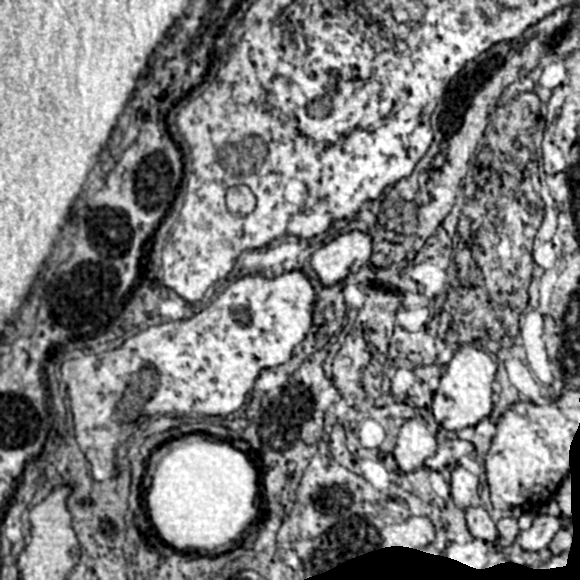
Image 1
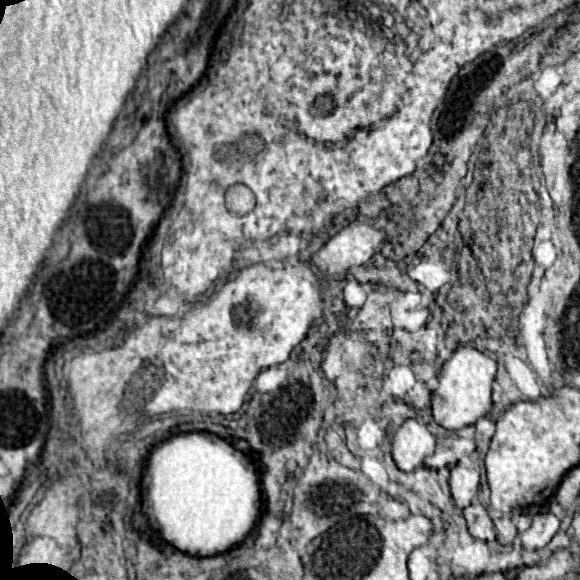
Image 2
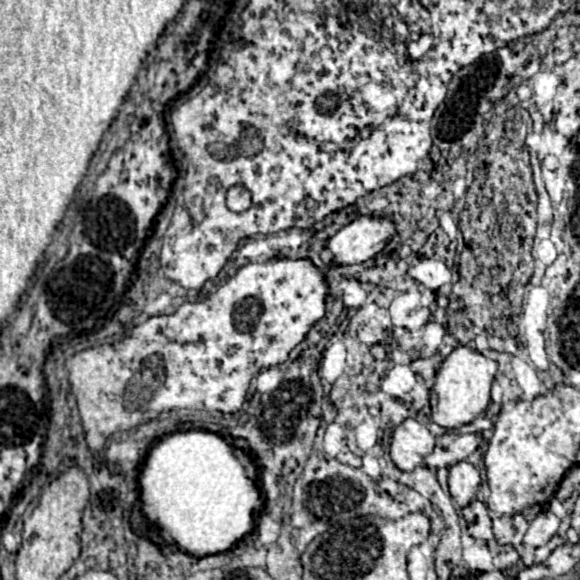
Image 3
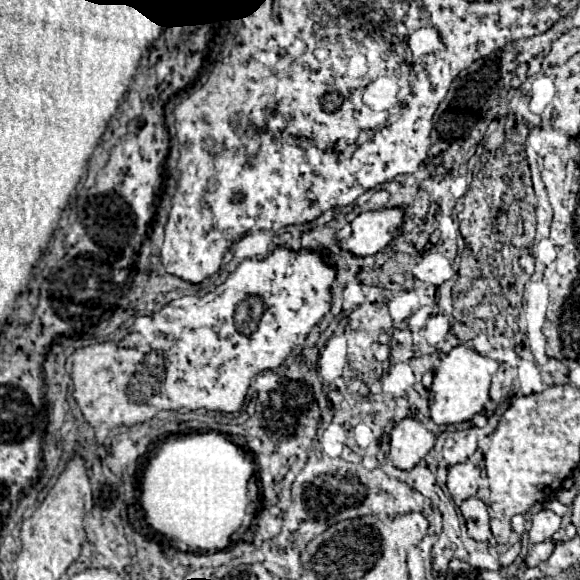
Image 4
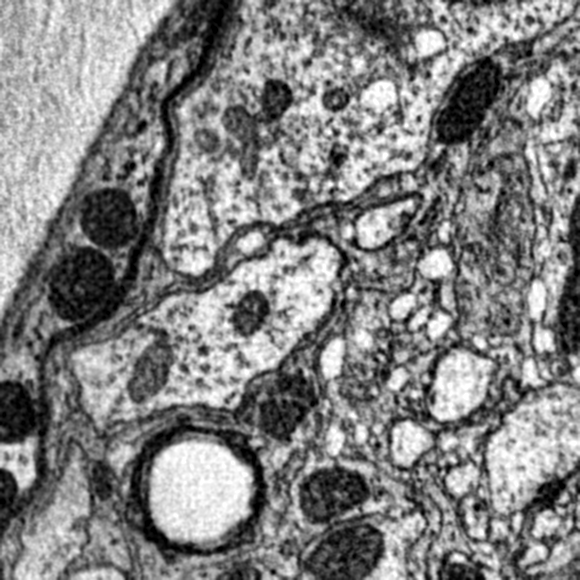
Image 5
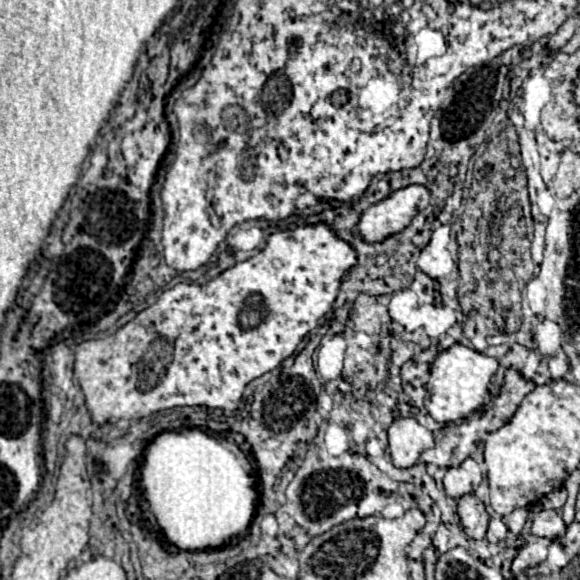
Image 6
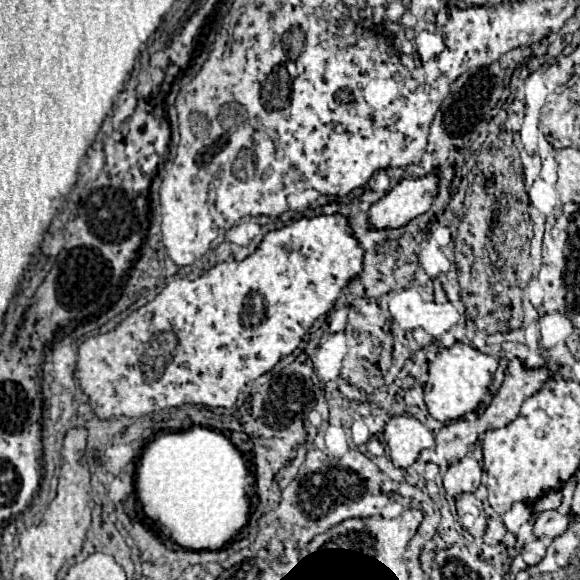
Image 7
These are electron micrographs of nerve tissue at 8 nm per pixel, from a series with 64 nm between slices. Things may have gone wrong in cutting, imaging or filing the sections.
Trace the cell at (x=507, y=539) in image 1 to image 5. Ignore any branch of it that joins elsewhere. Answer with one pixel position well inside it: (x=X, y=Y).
(x=499, y=531)

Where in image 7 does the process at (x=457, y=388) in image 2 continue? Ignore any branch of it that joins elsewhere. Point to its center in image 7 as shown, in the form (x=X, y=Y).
(x=458, y=379)

